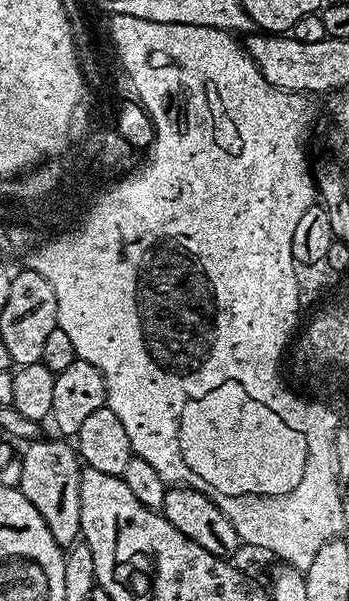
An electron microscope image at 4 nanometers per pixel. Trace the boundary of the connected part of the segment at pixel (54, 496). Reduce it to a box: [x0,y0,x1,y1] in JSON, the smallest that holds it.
[18,438,83,546]

